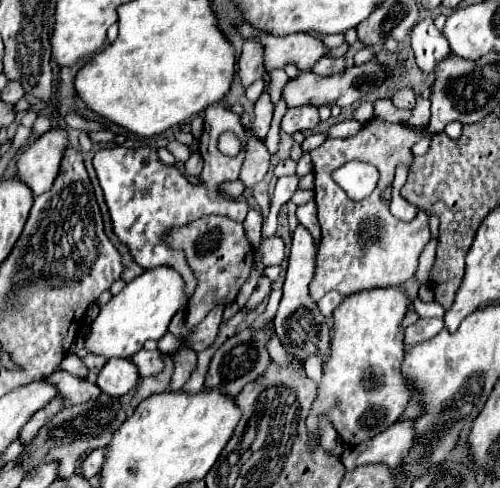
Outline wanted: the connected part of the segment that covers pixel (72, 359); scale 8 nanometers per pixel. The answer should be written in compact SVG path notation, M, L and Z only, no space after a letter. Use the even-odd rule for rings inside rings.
M68 353L62 362L59 369L65 370L78 378L86 380L88 377L88 370L85 367L81 358L75 354Z

